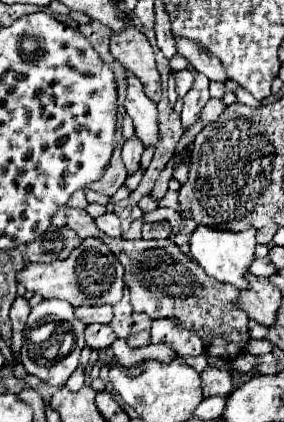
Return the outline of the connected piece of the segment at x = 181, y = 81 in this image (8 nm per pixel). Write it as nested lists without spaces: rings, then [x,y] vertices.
[[[188,69],[173,72],[176,74],[176,92],[178,92],[178,96],[182,98],[182,96],[190,90],[190,86],[192,86],[192,82],[194,82],[193,73]]]

